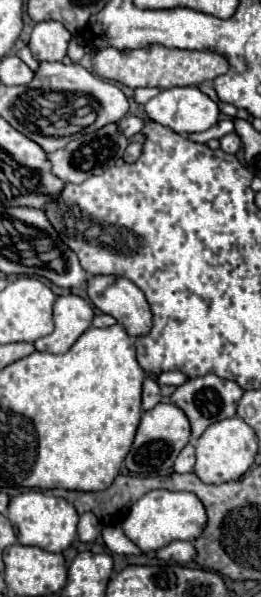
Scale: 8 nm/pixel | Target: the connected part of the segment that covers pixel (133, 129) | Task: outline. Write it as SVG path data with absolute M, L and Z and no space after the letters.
M128 115L124 119L120 119L120 127L124 131L126 137L134 137L138 133L142 133L142 129L146 127L146 119L140 119L140 117L134 117L134 115Z

